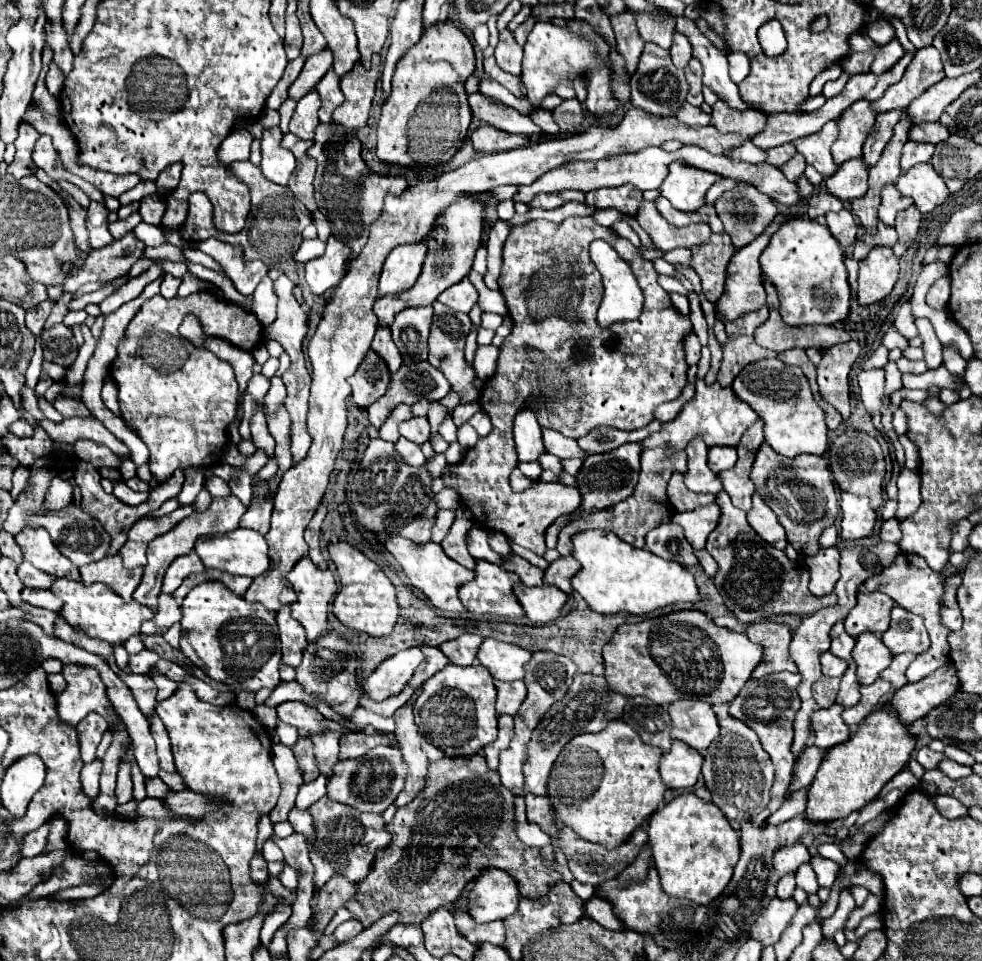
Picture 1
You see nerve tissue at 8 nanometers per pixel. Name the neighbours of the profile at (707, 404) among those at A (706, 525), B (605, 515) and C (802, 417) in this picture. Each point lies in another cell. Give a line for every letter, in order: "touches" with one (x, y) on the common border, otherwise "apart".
A: apart
B: touches (665, 447)
C: touches (744, 402)

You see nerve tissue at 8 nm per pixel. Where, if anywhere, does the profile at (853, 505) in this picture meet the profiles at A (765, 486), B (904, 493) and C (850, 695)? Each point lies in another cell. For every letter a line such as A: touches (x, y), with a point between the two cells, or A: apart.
A: touches (839, 511)
B: apart
C: apart

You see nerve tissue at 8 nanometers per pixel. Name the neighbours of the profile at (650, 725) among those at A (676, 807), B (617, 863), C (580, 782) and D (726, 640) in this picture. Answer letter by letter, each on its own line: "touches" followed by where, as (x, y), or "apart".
A: apart
B: apart
C: touches (640, 737)
D: touches (649, 699)

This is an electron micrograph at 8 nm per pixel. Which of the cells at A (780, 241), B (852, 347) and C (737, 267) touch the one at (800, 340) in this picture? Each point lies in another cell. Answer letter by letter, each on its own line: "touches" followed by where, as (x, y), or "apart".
A: touches (781, 314)
B: touches (836, 343)
C: touches (765, 291)

